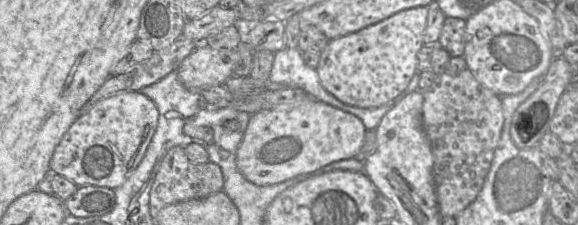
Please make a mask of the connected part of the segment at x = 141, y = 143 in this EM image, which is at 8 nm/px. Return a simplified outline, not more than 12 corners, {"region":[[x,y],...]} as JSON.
{"region":[[110,95],[72,123],[50,160],[77,187],[115,190],[137,168],[159,111]]}

